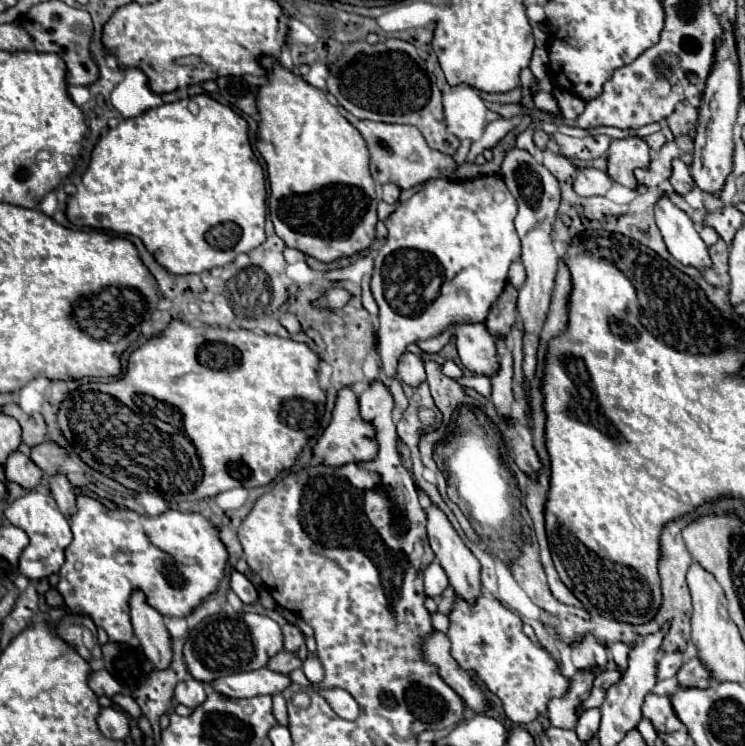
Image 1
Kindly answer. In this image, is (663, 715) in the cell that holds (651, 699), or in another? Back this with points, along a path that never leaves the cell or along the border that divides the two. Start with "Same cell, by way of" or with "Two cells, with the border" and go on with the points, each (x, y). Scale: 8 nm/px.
Same cell, by way of (660, 717)

